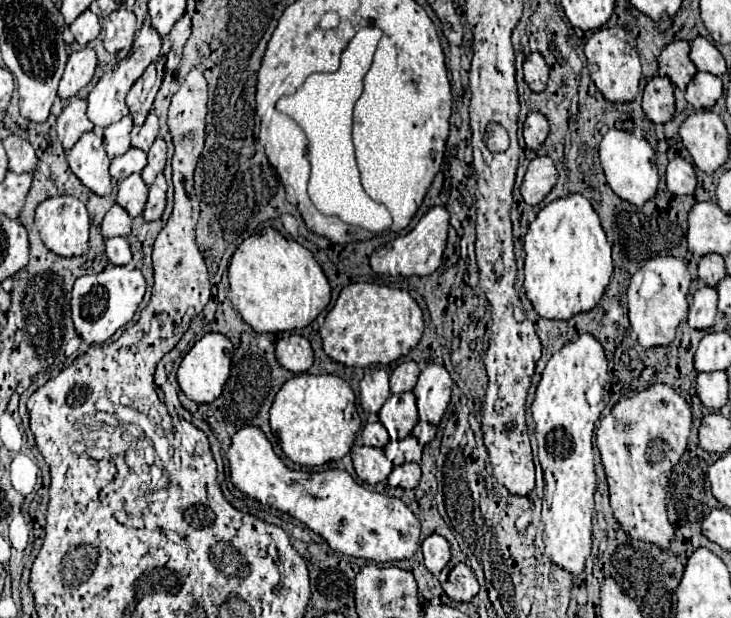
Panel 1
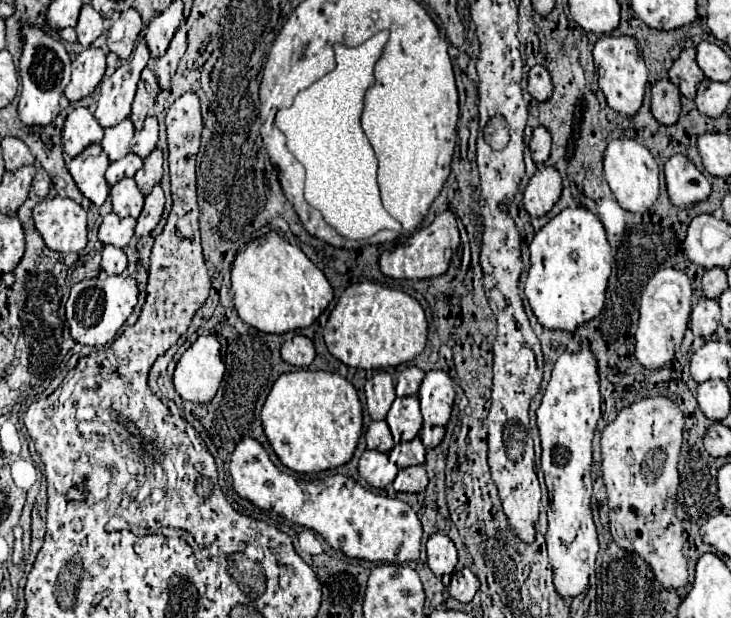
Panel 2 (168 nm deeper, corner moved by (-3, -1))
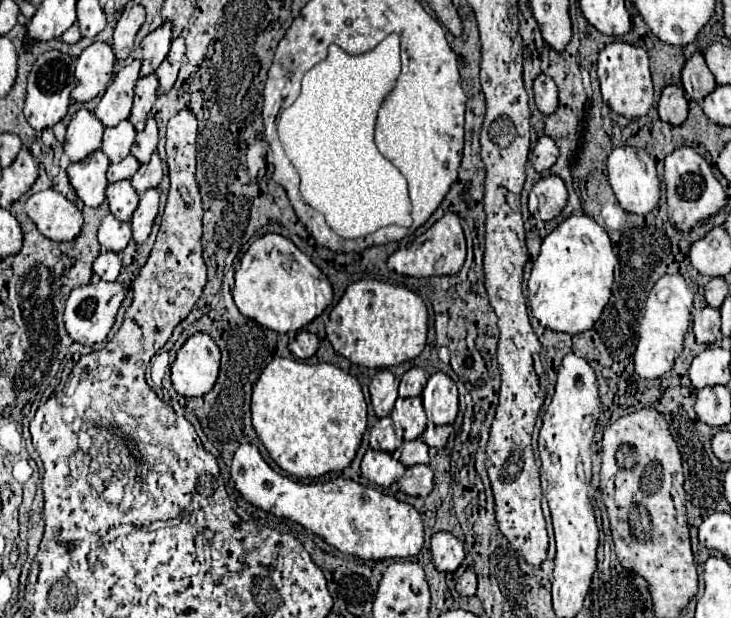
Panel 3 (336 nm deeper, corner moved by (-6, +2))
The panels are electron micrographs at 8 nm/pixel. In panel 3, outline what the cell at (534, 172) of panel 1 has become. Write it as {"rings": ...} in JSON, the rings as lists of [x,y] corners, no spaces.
{"rings":[[[545,175],[541,177],[529,193],[529,213],[535,219],[549,221],[561,213],[567,203],[567,189],[561,177]]]}

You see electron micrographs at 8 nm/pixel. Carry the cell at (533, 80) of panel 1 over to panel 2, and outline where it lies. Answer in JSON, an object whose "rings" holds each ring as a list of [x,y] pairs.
{"rings":[[[536,64],[530,70],[528,92],[538,102],[546,102],[546,98],[550,98],[550,94],[552,94],[552,80],[550,80],[550,74],[548,74],[548,70],[544,66]]]}

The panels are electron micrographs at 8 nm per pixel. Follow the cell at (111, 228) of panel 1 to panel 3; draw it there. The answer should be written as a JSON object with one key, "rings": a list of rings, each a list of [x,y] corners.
{"rings":[[[111,213],[99,225],[99,243],[103,249],[121,253],[131,241],[131,223],[119,221]]]}

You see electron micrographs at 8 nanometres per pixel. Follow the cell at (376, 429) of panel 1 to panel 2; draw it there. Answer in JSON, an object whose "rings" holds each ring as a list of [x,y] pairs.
{"rings":[[[384,420],[380,422],[372,422],[364,434],[366,438],[366,446],[368,450],[378,450],[378,452],[390,452],[392,446],[394,446],[394,440],[392,440],[392,434],[390,434],[390,428],[386,426]]]}

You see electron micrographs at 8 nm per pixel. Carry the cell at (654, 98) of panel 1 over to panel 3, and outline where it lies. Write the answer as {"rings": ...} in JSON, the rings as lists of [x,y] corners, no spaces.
{"rings":[[[667,85],[659,99],[659,117],[665,123],[681,125],[687,119],[687,99],[685,91],[675,85]]]}

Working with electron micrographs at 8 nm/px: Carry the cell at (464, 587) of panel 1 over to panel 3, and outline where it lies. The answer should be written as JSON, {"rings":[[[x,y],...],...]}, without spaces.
{"rings":[[[469,565],[467,569],[459,571],[459,575],[455,577],[455,583],[457,583],[457,591],[459,591],[461,595],[465,595],[465,597],[475,595],[475,591],[477,591],[477,577],[475,577],[473,567]]]}

